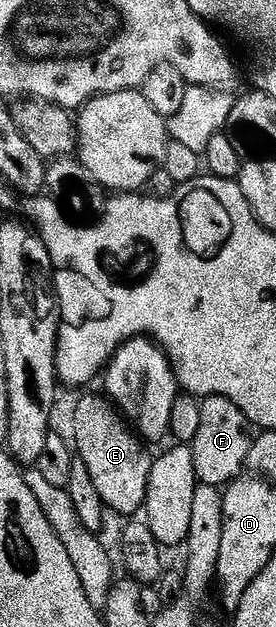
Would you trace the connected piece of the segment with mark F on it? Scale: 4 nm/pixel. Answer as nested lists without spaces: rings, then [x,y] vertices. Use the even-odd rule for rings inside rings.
[[[203,398],[201,404],[203,407],[199,410],[199,427],[195,430],[195,442],[190,443],[195,476],[202,485],[204,482],[207,486],[223,488],[244,469],[247,450],[252,444],[252,439],[247,438],[249,426],[243,413],[232,406],[229,400]]]

